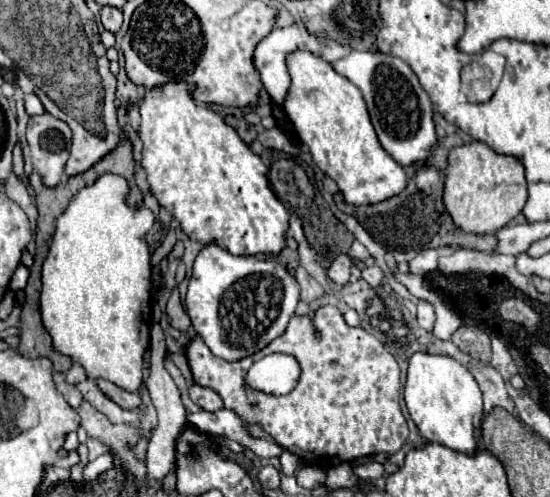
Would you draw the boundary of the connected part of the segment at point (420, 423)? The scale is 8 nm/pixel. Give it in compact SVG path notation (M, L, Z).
M414 353L408 361L408 377L404 387L406 407L412 421L428 441L442 443L454 451L472 453L480 439L482 393L472 373L454 357L438 353Z

